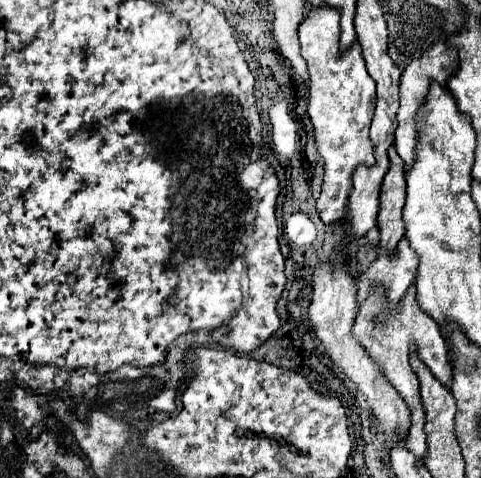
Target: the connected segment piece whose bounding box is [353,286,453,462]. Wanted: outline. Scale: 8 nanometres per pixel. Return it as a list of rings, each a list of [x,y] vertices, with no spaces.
[[[415,286],[409,288],[409,292],[401,300],[399,308],[395,308],[391,312],[391,320],[387,324],[373,324],[371,322],[373,316],[379,314],[379,312],[383,312],[383,302],[385,302],[383,290],[375,288],[371,292],[371,296],[363,302],[363,306],[361,306],[361,310],[359,310],[357,318],[355,318],[353,336],[359,340],[359,344],[363,344],[363,350],[367,352],[367,356],[371,356],[371,360],[375,360],[375,364],[379,364],[383,376],[387,376],[387,380],[393,384],[393,388],[397,388],[397,392],[407,402],[407,406],[411,410],[411,430],[409,430],[409,436],[405,440],[405,446],[411,450],[411,454],[415,458],[419,458],[421,462],[425,462],[425,456],[427,456],[427,444],[425,444],[425,432],[423,432],[425,412],[423,412],[421,396],[419,396],[419,380],[417,380],[415,372],[409,366],[409,354],[411,354],[411,350],[417,350],[417,354],[423,360],[423,364],[429,366],[429,370],[433,372],[433,376],[439,378],[439,382],[443,382],[447,390],[451,390],[451,384],[453,384],[453,370],[449,368],[445,340],[441,338],[441,332],[439,332],[435,320],[431,320],[431,316],[427,316],[417,306]]]

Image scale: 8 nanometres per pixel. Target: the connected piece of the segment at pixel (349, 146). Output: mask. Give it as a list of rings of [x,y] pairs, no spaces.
[[[321,6],[311,8],[307,20],[299,26],[301,56],[309,68],[309,118],[315,132],[315,144],[325,162],[321,196],[317,212],[325,226],[333,226],[345,218],[347,196],[351,190],[351,174],[357,166],[373,164],[373,146],[369,140],[369,124],[375,110],[375,82],[369,76],[361,48],[355,42],[345,54],[339,54],[339,12]]]

